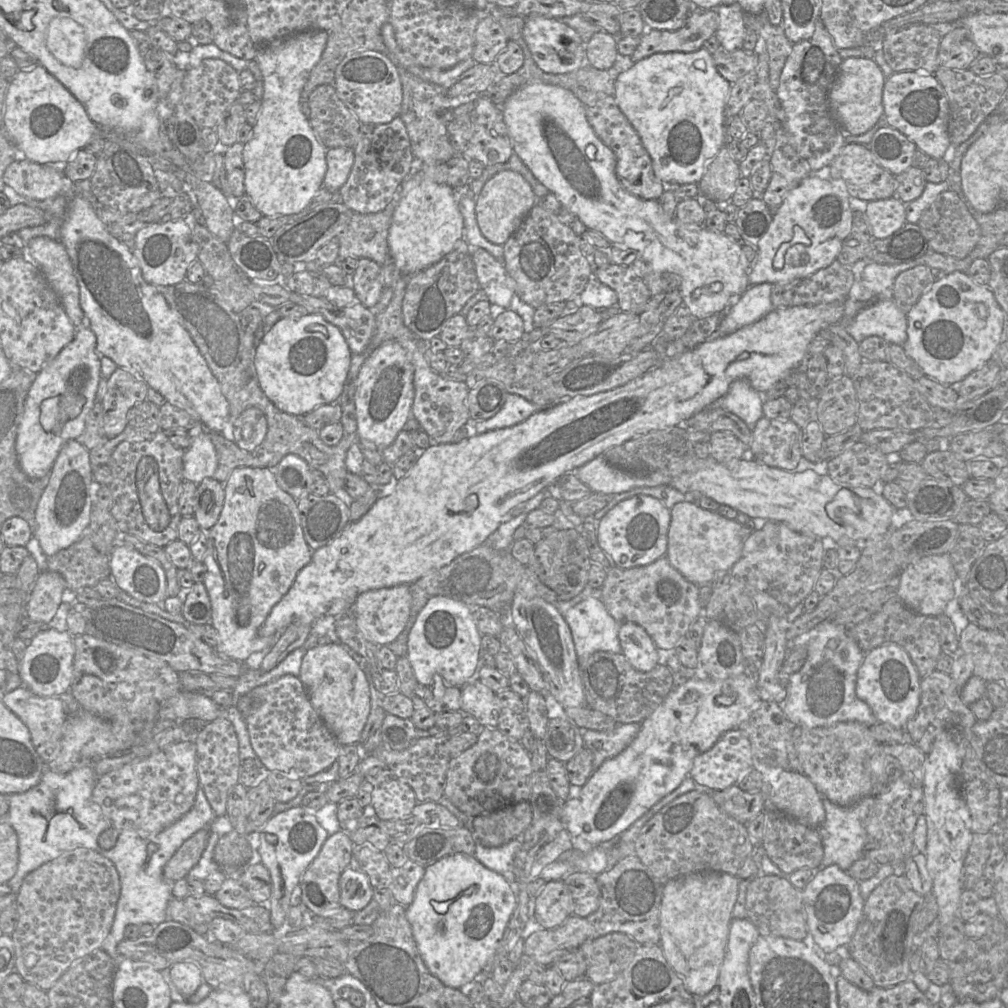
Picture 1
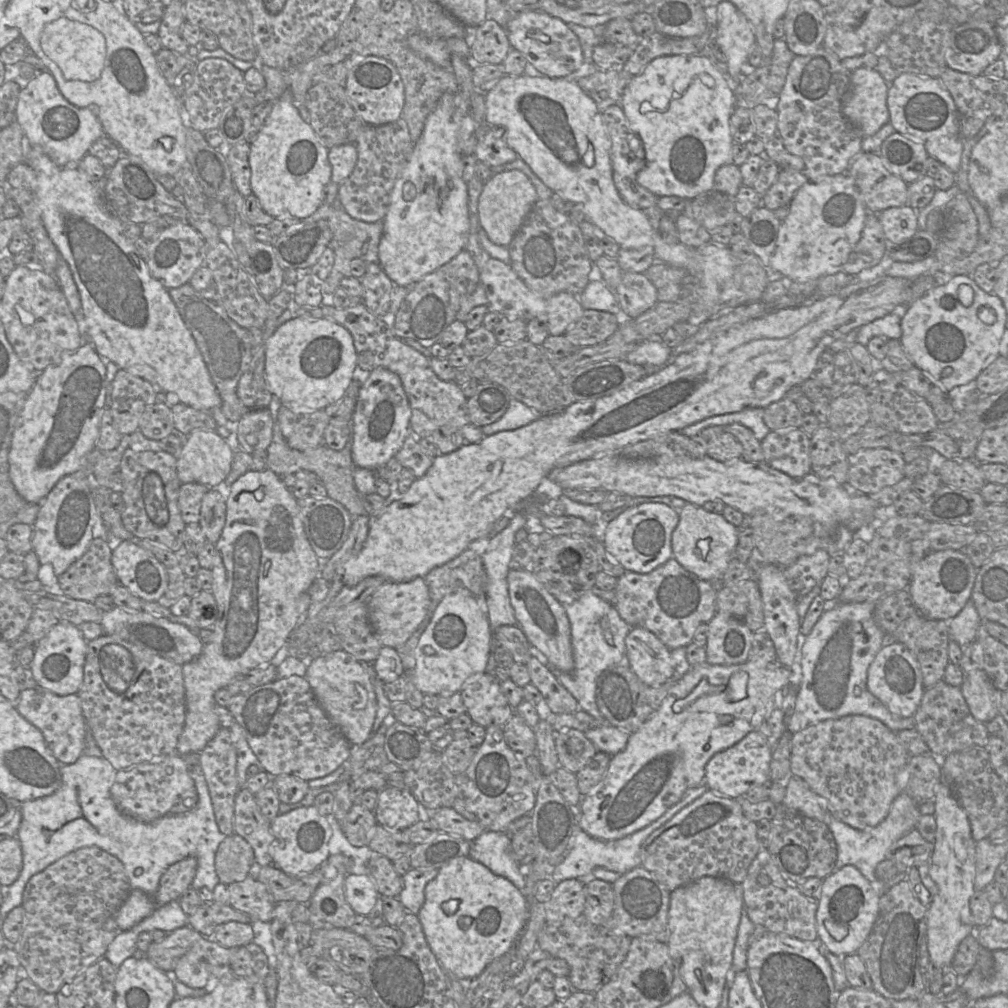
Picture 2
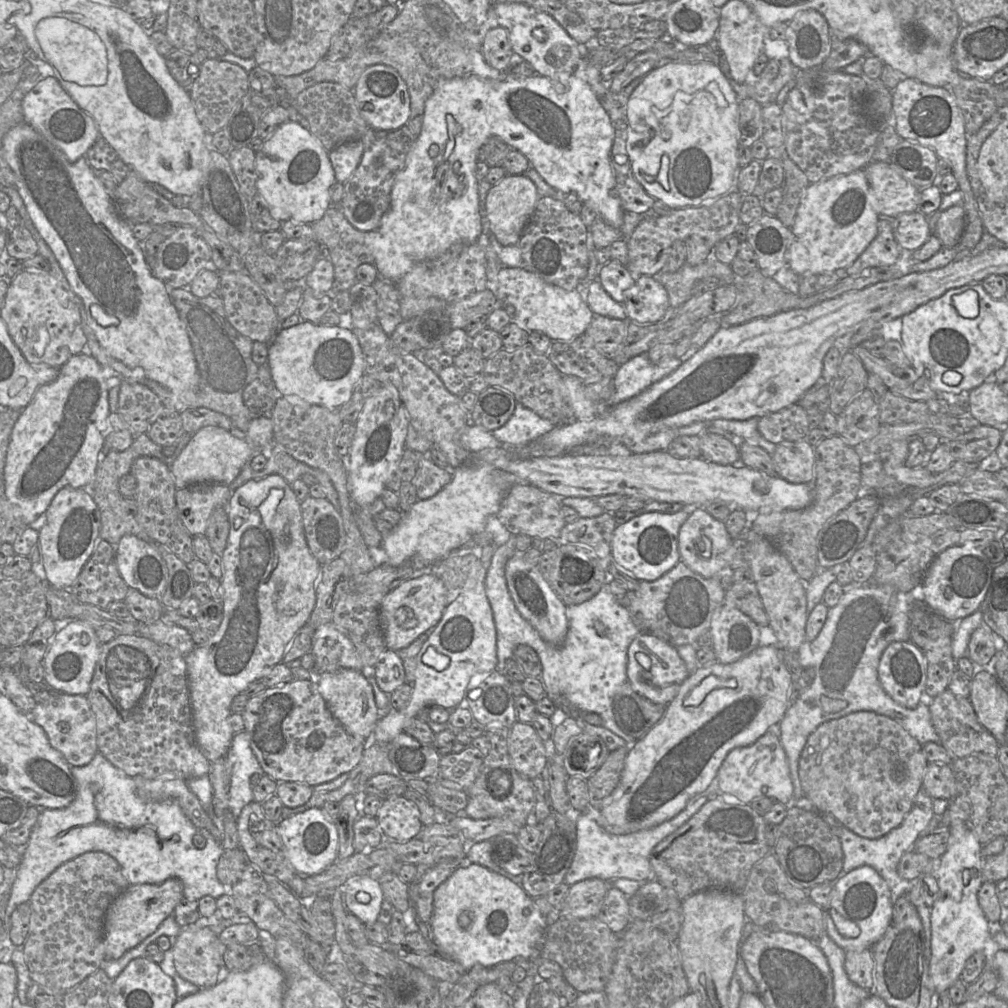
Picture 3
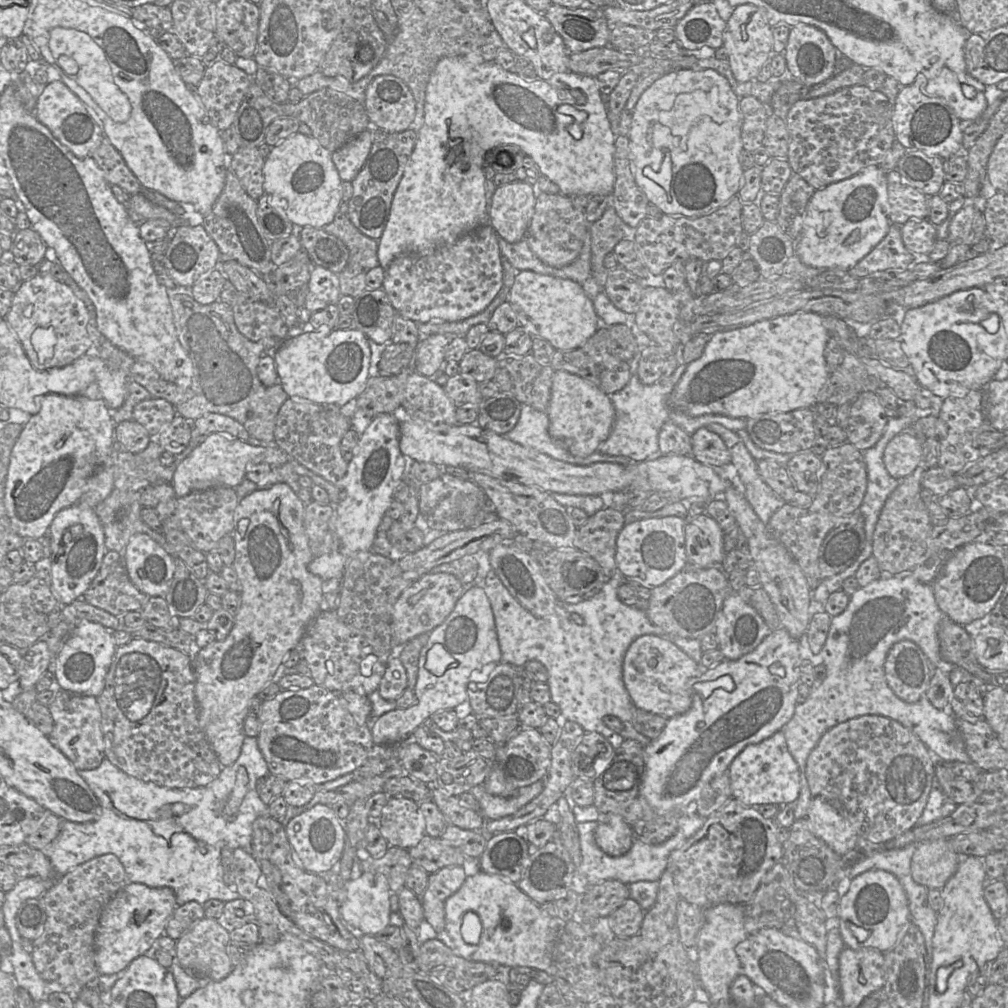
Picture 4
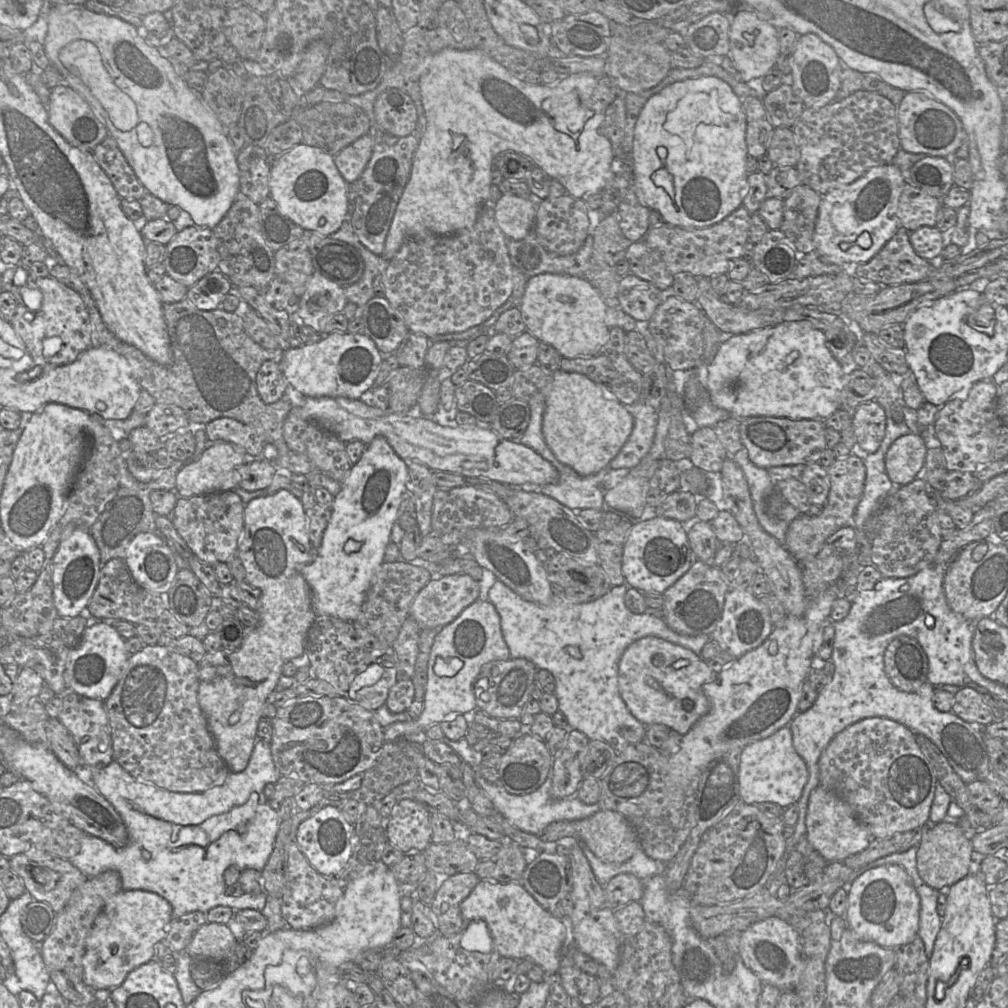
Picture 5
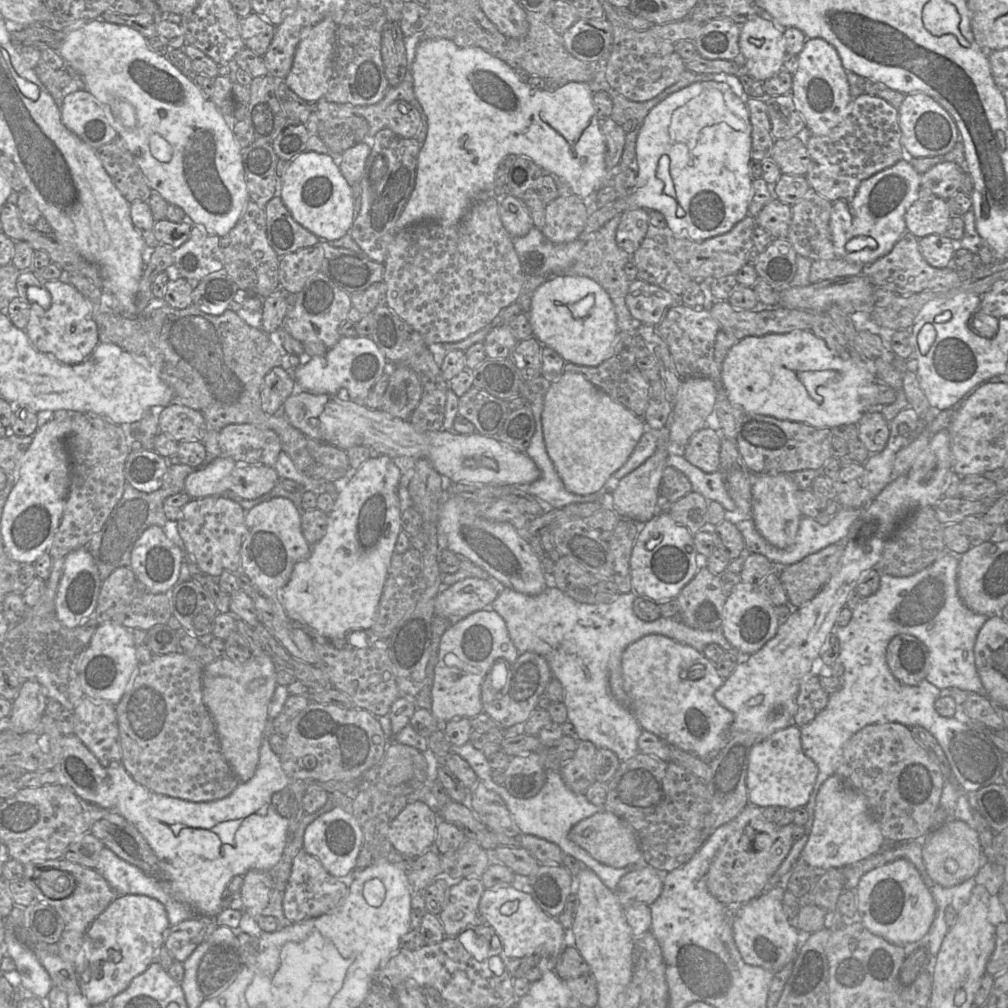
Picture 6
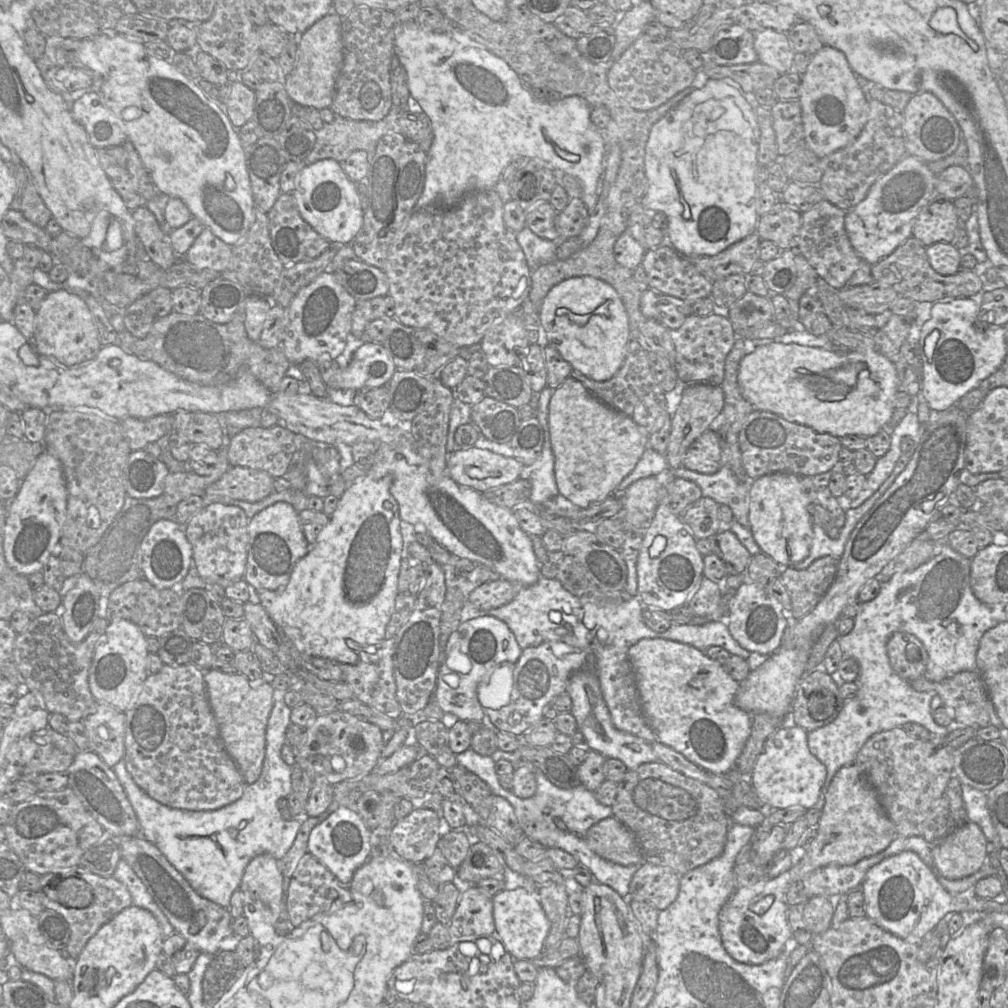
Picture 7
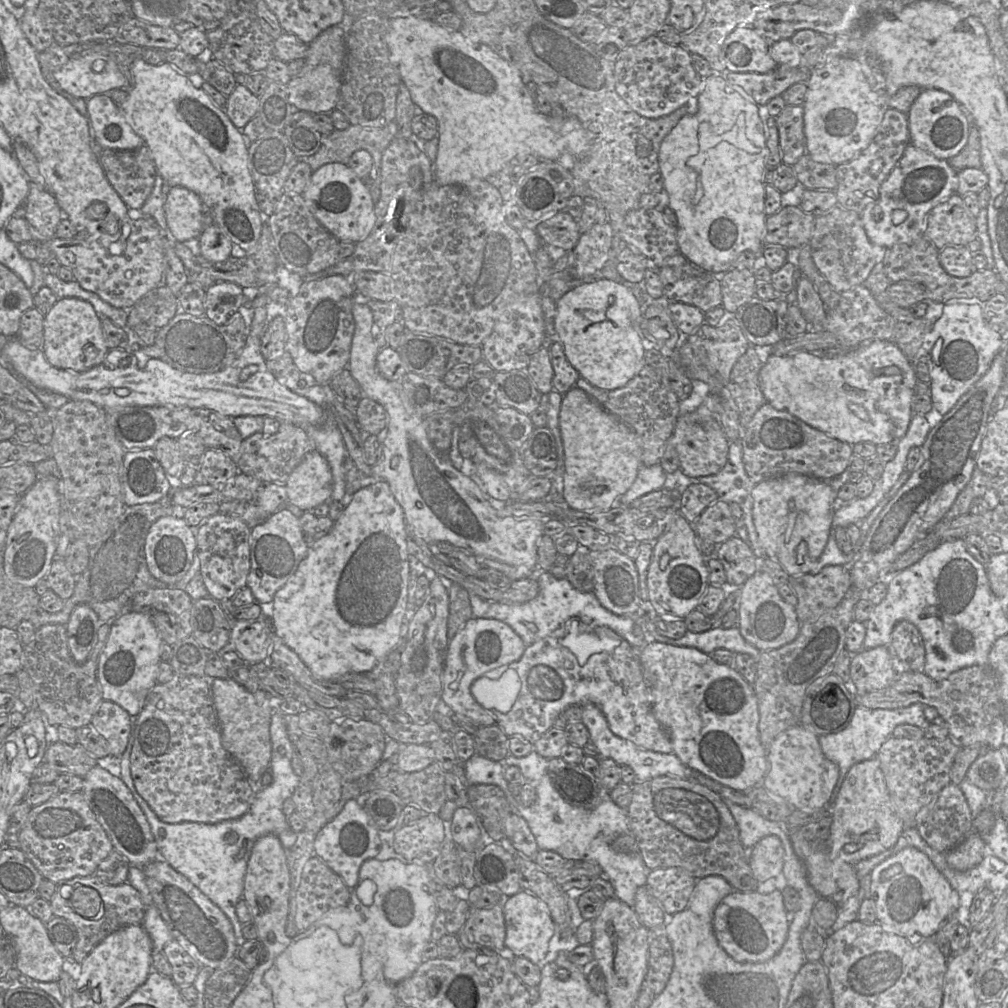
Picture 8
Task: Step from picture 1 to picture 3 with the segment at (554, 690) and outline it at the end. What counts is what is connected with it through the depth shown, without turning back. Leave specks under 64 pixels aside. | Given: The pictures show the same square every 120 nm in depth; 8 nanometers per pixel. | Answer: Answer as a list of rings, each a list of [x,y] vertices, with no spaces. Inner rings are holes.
[[[515,553],[506,563],[505,578],[511,598],[521,616],[544,640],[553,644],[563,642],[568,630],[566,606],[545,581],[537,566],[526,562],[519,553]]]

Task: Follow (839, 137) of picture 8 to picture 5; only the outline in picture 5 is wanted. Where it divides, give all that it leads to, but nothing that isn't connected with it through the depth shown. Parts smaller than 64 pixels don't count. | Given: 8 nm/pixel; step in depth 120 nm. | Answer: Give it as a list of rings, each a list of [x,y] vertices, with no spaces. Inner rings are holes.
[[[816,34],[800,35],[790,55],[789,84],[807,108],[818,109],[836,99],[841,86],[840,59],[833,48]]]

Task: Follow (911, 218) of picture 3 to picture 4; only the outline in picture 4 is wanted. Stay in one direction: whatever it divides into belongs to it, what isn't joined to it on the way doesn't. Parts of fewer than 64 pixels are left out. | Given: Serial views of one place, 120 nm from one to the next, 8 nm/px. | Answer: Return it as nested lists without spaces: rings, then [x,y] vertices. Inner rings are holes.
[[[910,219],[900,226],[903,243],[916,258],[928,256],[937,240],[936,226],[928,219]]]

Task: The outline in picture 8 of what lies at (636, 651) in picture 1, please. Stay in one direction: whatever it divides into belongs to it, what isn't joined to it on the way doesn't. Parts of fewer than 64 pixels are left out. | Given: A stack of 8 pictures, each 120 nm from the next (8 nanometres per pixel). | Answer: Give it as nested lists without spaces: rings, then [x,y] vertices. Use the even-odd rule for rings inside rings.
[[[652,642],[641,648],[640,664],[647,685],[652,712],[657,721],[668,733],[673,745],[673,753],[684,765],[722,784],[723,786],[739,792],[744,792],[749,788],[762,785],[762,781],[768,769],[767,749],[760,741],[758,729],[760,716],[758,701],[753,685],[749,684],[733,667],[718,663],[708,654],[693,647],[674,646],[661,642]]]

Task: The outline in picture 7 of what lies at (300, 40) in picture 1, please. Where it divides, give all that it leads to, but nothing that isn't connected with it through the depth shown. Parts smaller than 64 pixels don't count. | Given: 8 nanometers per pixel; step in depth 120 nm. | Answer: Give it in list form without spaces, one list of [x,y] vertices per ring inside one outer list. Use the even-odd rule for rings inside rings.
[[[334,159],[306,165],[297,175],[292,195],[301,217],[332,243],[351,244],[363,223],[361,200],[353,182]]]

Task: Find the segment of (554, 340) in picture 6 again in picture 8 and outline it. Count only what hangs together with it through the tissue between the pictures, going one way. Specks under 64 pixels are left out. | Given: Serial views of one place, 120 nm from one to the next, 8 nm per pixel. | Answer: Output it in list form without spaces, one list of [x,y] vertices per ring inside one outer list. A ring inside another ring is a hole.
[[[593,277],[578,280],[582,280],[583,283],[568,290],[560,299],[557,300],[555,330],[559,336],[559,341],[563,345],[567,360],[579,372],[580,377],[587,380],[593,386],[601,389],[614,390],[617,388],[621,388],[625,386],[627,382],[632,379],[642,369],[644,365],[645,349],[641,340],[641,312],[639,302],[633,292],[622,283],[618,283],[606,278],[593,279]]]

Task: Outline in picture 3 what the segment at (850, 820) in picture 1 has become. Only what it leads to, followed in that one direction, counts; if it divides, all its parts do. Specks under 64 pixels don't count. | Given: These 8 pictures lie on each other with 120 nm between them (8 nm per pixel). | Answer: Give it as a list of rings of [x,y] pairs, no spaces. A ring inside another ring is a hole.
[[[921,789],[915,799],[913,806],[911,810],[908,812],[906,817],[904,818],[903,822],[896,827],[895,829],[891,830],[889,833],[886,835],[877,838],[877,839],[867,839],[863,838],[861,836],[858,836],[857,834],[853,833],[849,829],[845,828],[841,824],[837,824],[835,827],[832,827],[834,829],[835,833],[837,836],[840,838],[841,841],[841,847],[843,851],[843,868],[840,873],[840,877],[849,873],[850,871],[860,867],[860,866],[870,866],[873,869],[875,869],[878,874],[884,879],[886,882],[889,891],[891,893],[891,899],[892,902],[897,900],[899,897],[903,895],[907,895],[911,903],[915,906],[919,917],[921,919],[923,931],[924,931],[924,950],[925,950],[925,939],[931,939],[931,920],[930,920],[930,915],[931,915],[931,908],[926,906],[924,903],[920,891],[918,889],[916,881],[908,881],[903,878],[901,878],[898,873],[897,873],[897,865],[898,862],[900,861],[901,857],[908,852],[910,849],[913,848],[913,845],[915,844],[916,840],[921,837],[921,833],[927,828],[928,824],[930,823],[931,819],[934,816],[933,812],[933,799],[923,790]]]

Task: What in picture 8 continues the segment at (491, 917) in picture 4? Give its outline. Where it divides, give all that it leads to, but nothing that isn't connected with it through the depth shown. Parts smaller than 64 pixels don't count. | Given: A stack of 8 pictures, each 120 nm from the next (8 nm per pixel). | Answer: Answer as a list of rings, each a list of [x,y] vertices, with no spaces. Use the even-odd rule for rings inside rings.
[[[521,890],[510,897],[504,897],[502,907],[506,926],[507,954],[511,957],[524,957],[538,964],[546,957],[549,941],[555,933],[555,923],[547,904],[535,894]]]

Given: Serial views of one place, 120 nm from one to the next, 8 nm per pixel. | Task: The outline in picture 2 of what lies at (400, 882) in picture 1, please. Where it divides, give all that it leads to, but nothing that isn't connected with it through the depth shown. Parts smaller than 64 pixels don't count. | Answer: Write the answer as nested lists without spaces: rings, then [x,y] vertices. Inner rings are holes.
[[[410,868],[410,870],[402,876],[402,891],[398,899],[405,911],[415,915],[418,914],[424,903],[425,886],[433,880],[437,874],[437,868]]]

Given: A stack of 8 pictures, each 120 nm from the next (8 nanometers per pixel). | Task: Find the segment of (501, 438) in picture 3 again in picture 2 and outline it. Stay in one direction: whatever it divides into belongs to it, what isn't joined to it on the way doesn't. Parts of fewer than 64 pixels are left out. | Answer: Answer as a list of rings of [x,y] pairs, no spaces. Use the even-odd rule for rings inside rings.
[[[512,397],[502,417],[492,424],[481,427],[481,431],[485,436],[489,436],[500,431],[514,430],[530,424],[541,416],[537,410]]]

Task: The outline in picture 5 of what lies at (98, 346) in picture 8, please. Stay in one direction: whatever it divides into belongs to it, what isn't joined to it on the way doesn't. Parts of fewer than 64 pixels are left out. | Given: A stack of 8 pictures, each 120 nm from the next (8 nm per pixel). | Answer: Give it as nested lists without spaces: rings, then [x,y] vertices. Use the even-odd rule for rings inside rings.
[[[51,276],[41,277],[35,281],[36,288],[43,294],[40,309],[34,311],[24,304],[17,304],[15,315],[10,324],[25,344],[35,367],[42,367],[43,372],[46,366],[64,366],[73,363],[81,354],[93,347],[93,340],[90,316],[81,295]]]

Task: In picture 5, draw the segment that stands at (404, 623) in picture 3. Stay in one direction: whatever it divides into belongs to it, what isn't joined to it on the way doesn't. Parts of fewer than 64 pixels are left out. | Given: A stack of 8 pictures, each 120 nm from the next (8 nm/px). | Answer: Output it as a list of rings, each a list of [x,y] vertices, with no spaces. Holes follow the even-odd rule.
[[[446,575],[431,579],[416,595],[410,616],[415,619],[421,630],[440,629],[454,621],[460,613],[479,598],[479,582],[469,575]]]

